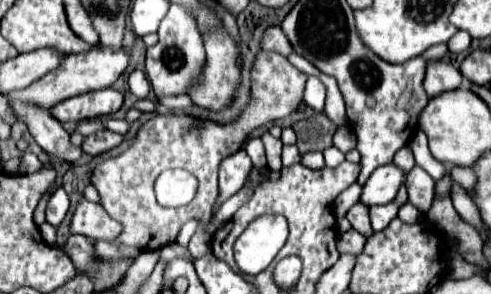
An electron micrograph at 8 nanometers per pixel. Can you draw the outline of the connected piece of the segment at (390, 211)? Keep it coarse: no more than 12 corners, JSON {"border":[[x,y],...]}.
{"border":[[404,184],[397,193],[397,200],[385,206],[371,206],[371,224],[381,232],[397,218],[397,210],[407,200]]}

